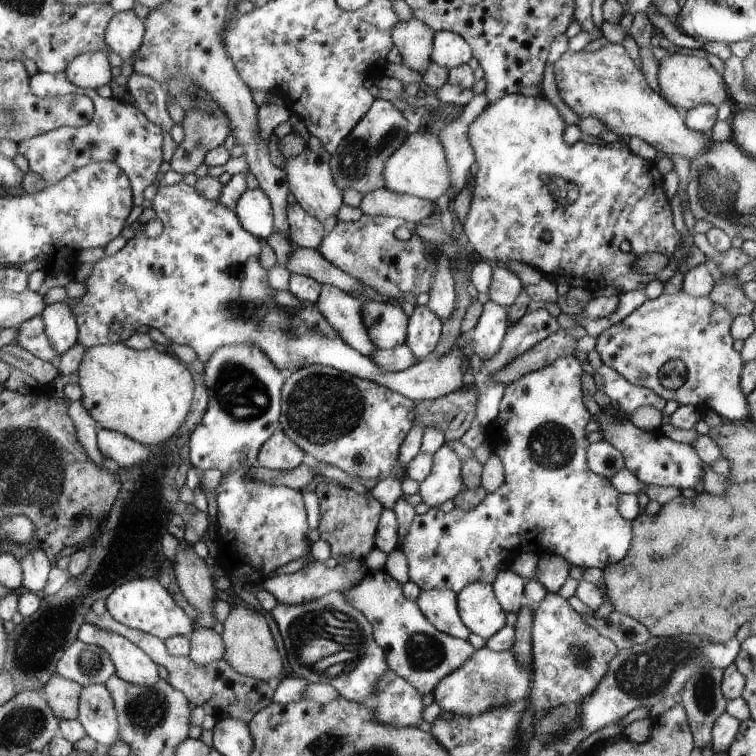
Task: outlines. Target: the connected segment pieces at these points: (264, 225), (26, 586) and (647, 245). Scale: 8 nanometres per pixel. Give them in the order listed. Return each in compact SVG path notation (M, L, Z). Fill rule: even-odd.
M260 188L247 189L237 200L234 212L242 225L256 238L266 241L273 232L273 210L265 192Z
M34 549L19 559L13 558L19 561L23 568L22 591L39 592L39 589L46 584L48 573L53 567L48 555L40 549Z
M530 92L509 94L498 100L488 102L482 114L470 123L466 134L471 140L479 170L476 180L473 181L475 188L472 191L471 205L463 222L464 232L468 236L467 244L472 244L474 250L483 259L500 261L502 264L506 260L517 260L524 265L531 266L531 269L535 270L537 274L549 280L552 288L558 284L568 284L570 287L582 287L584 290L593 293L602 288L614 286L618 292L623 294L628 291L644 290L648 282L652 282L654 279L666 283L677 272L676 260L672 258L672 254L680 246L682 240L680 240L681 235L678 234L678 230L672 224L672 212L670 212L668 200L666 200L664 190L662 190L662 174L656 169L654 160L642 160L642 157L636 156L620 139L601 146L591 146L581 140L574 144L566 144L566 140L564 140L566 127L567 124L564 123L556 108L544 96L541 94L536 96L536 93ZM546 232L550 234L548 239L544 238ZM646 253L666 255L669 258L669 263L654 276L639 273L635 269L636 259Z

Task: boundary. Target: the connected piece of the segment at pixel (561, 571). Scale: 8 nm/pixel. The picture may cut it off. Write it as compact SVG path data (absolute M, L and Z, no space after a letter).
M558 555L539 557L535 579L544 586L548 593L558 593L570 576L570 564Z

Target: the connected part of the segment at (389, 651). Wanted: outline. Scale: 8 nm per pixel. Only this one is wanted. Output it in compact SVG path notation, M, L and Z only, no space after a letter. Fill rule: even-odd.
M372 569L351 589L340 591L347 601L372 622L375 641L387 655L390 668L406 679L424 696L434 692L447 674L466 664L476 650L468 640L459 639L439 631L419 609L416 601L403 594L402 585L384 569Z

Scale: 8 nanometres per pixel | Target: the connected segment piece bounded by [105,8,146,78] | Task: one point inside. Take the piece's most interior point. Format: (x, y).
(124, 35)

